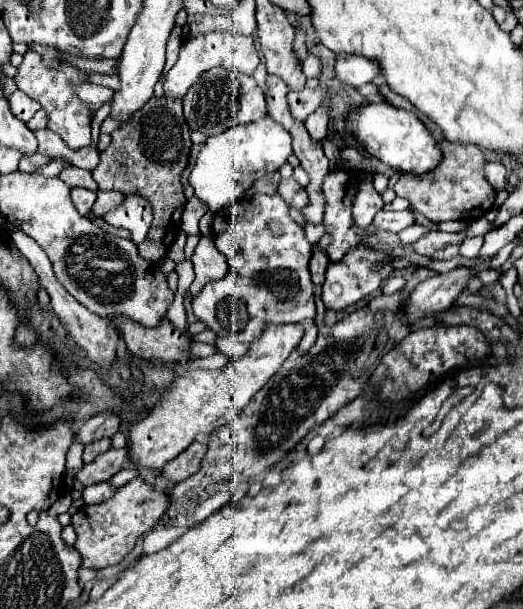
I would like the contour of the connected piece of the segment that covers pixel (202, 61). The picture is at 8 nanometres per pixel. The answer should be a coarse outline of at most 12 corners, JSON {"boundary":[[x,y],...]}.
{"boundary":[[236,30],[182,42],[164,96],[182,100],[214,66],[252,76],[260,58]]}

